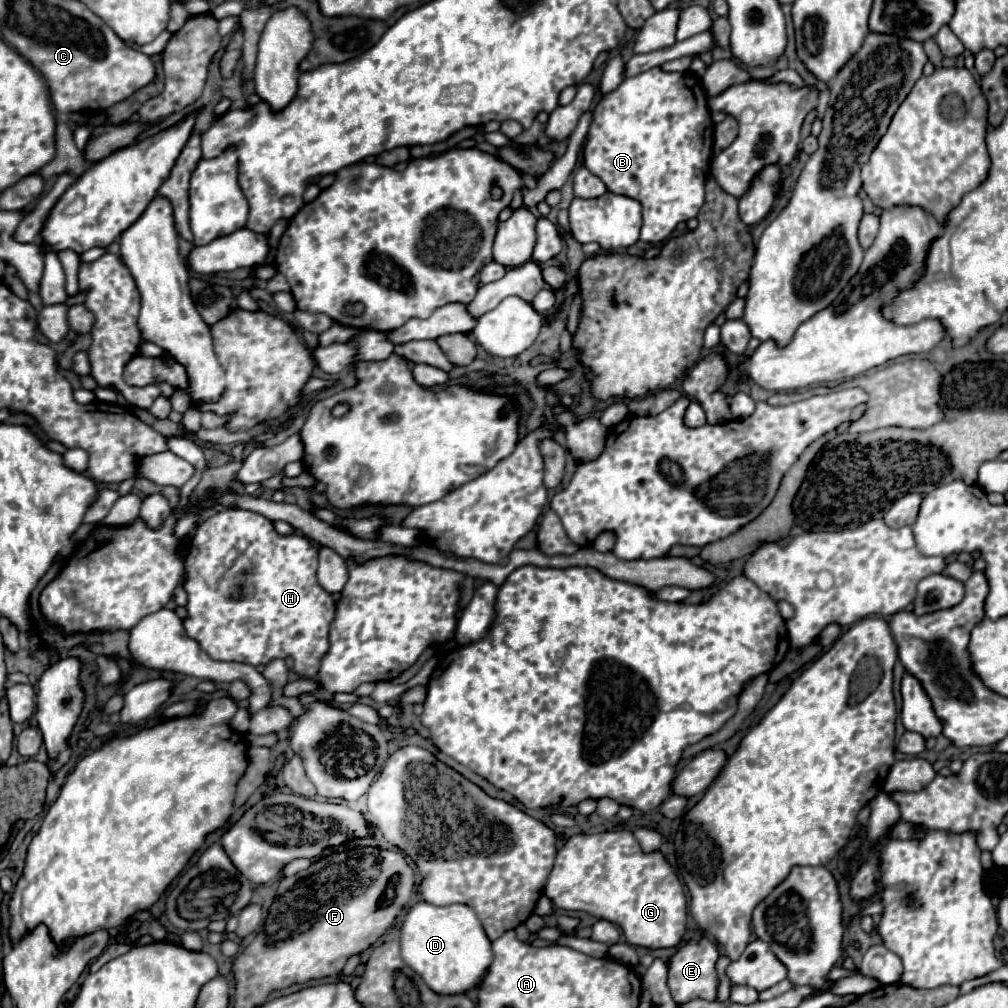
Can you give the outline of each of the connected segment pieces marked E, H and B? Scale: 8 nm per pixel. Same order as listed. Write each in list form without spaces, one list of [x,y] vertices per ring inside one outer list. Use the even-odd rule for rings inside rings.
[[[701,938],[701,940],[689,940],[683,942],[675,948],[675,952],[669,958],[669,978],[667,978],[667,986],[671,990],[673,1002],[677,1006],[687,1004],[695,998],[707,1000],[707,1002],[717,1002],[717,990],[719,990],[719,976],[717,976],[717,960],[719,960],[719,946],[709,940],[709,938]]]
[[[221,510],[217,512],[215,516],[203,520],[193,538],[191,538],[191,548],[189,548],[189,554],[185,558],[185,572],[187,572],[187,578],[185,578],[185,592],[187,592],[187,618],[183,620],[183,626],[185,626],[185,632],[187,636],[191,636],[193,640],[199,642],[199,646],[213,658],[213,660],[223,660],[223,662],[245,662],[245,664],[251,664],[251,666],[259,666],[259,664],[269,664],[277,658],[285,660],[285,658],[293,658],[293,670],[299,678],[307,678],[307,680],[313,680],[321,668],[321,660],[323,656],[327,654],[329,650],[329,628],[331,628],[331,622],[335,620],[335,600],[333,596],[321,588],[321,584],[317,582],[317,548],[313,546],[311,540],[307,540],[305,536],[301,534],[287,534],[287,536],[281,536],[275,532],[273,528],[273,522],[261,514],[255,514],[255,512],[249,512],[249,510]]]
[[[651,68],[639,76],[631,76],[631,78],[625,78],[621,82],[621,86],[617,90],[613,90],[611,94],[603,96],[599,100],[599,104],[595,106],[593,110],[593,124],[589,126],[589,136],[587,136],[587,144],[585,144],[585,150],[583,150],[583,164],[593,172],[597,174],[607,190],[615,192],[615,194],[625,194],[625,196],[631,196],[635,200],[641,202],[643,206],[643,232],[641,232],[641,240],[643,242],[649,242],[649,244],[659,244],[663,240],[669,238],[669,234],[675,230],[675,226],[679,222],[685,222],[689,218],[695,218],[705,202],[705,180],[707,180],[707,174],[709,174],[709,164],[711,164],[711,148],[713,148],[713,120],[711,120],[711,112],[707,108],[707,92],[703,92],[703,84],[701,80],[691,74],[691,72],[663,72],[661,68]]]

